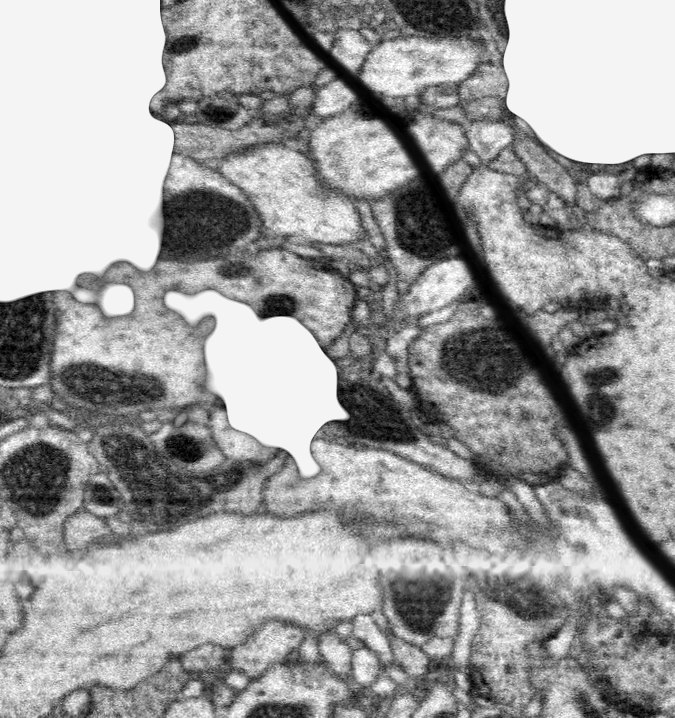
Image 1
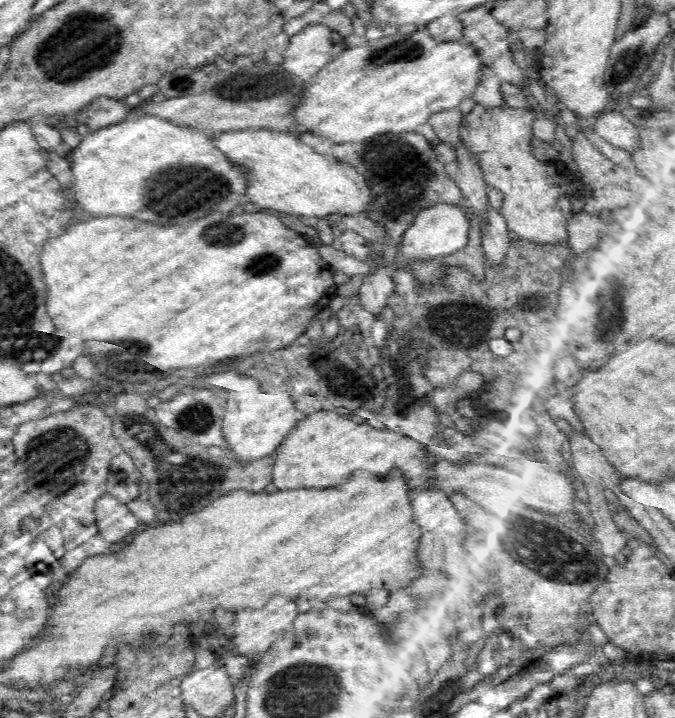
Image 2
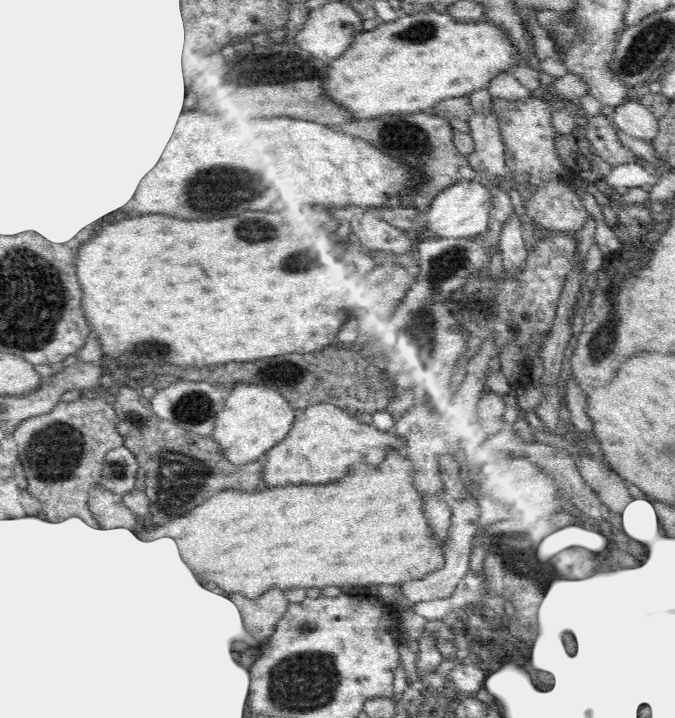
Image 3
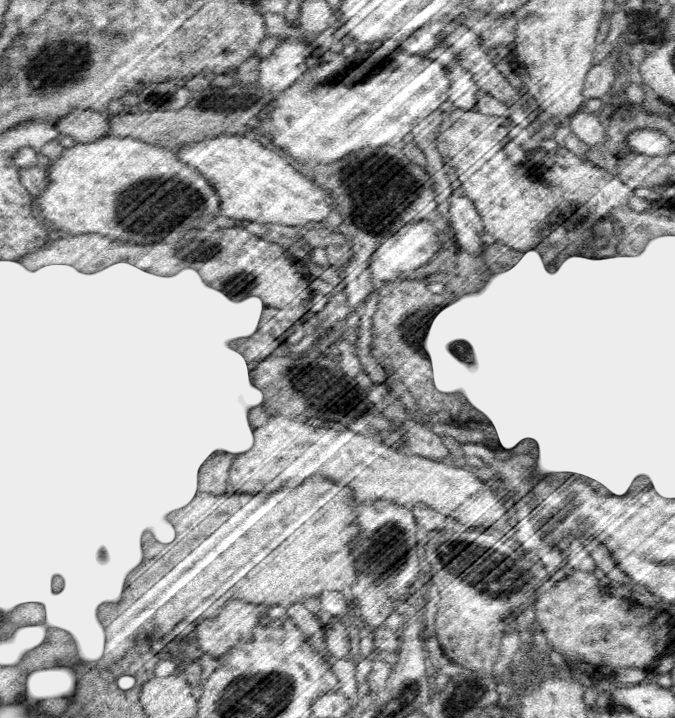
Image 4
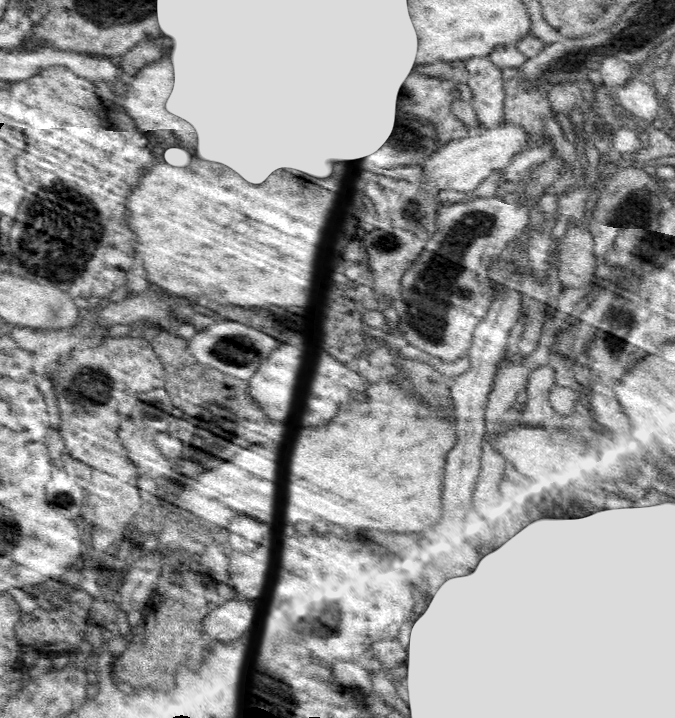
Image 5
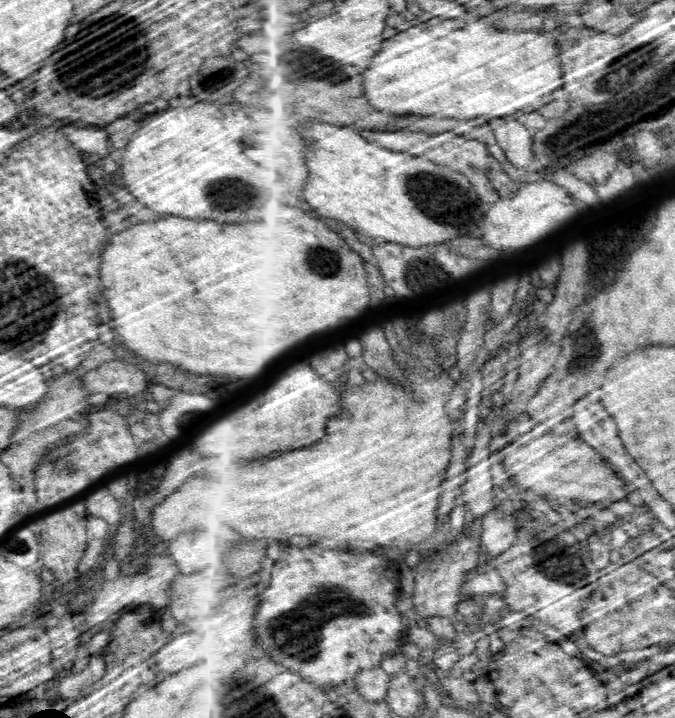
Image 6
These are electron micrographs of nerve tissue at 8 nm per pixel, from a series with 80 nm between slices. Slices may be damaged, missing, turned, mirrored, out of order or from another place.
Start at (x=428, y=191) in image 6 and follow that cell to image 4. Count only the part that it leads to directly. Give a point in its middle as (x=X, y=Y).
(x=255, y=185)

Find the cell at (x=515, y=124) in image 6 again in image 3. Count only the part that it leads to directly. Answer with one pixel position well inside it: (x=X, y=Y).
(x=488, y=160)

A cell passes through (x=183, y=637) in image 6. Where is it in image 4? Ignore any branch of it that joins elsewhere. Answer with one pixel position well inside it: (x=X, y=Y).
(x=169, y=702)

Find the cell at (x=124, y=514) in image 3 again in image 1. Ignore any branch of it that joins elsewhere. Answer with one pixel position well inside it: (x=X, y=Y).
(x=82, y=528)

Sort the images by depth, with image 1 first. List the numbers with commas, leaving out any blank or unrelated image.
1, 4, 2, 3, 5, 6

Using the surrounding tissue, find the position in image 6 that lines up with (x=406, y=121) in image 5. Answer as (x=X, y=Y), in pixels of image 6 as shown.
(x=436, y=185)

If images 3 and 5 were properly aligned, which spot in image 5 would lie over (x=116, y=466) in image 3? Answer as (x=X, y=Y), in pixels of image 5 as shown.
(x=150, y=408)

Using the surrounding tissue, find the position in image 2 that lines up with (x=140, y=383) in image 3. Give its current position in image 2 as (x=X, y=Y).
(x=142, y=388)

